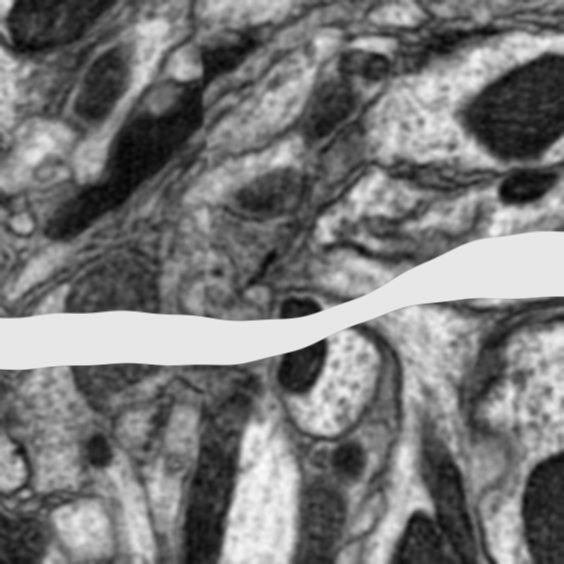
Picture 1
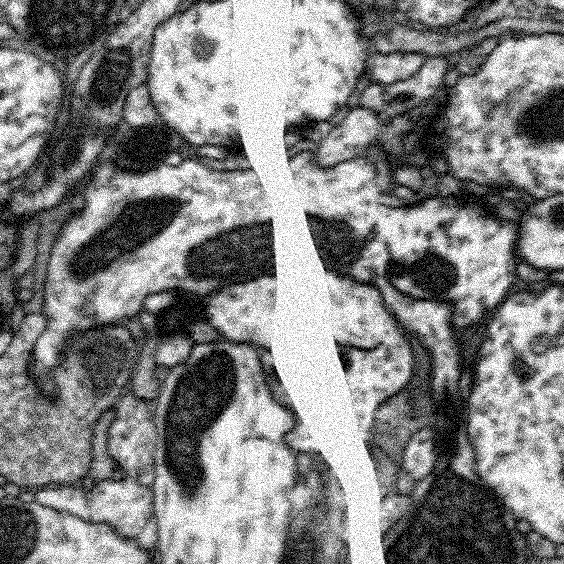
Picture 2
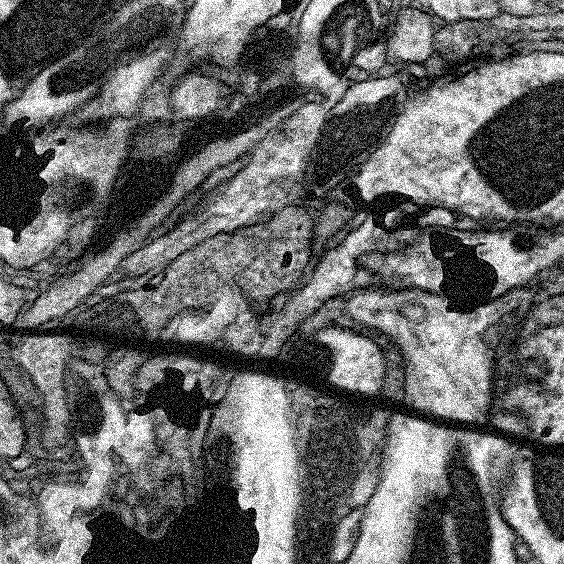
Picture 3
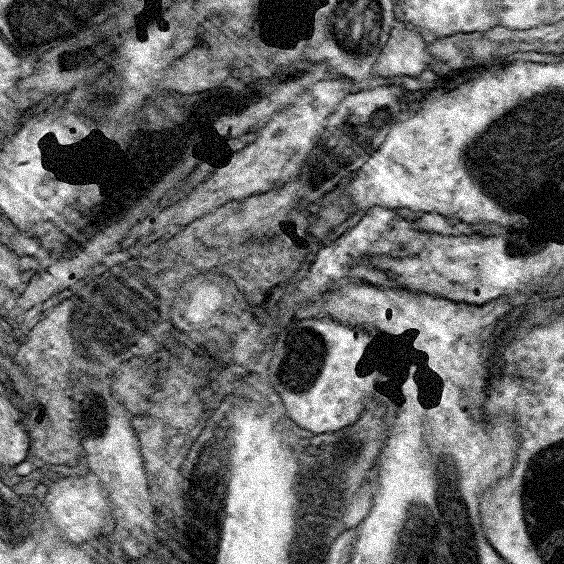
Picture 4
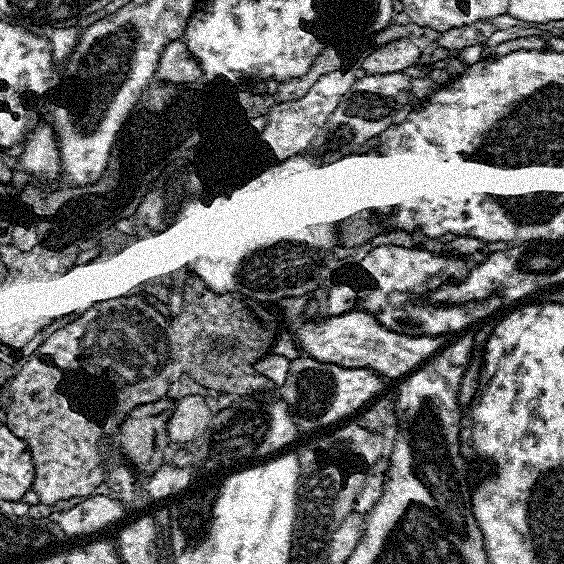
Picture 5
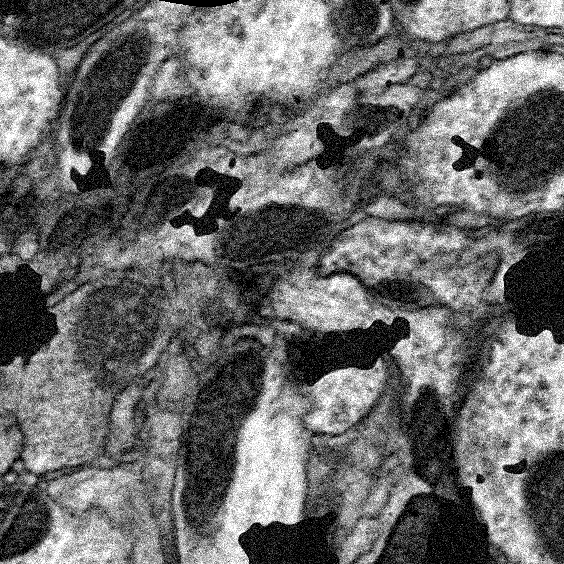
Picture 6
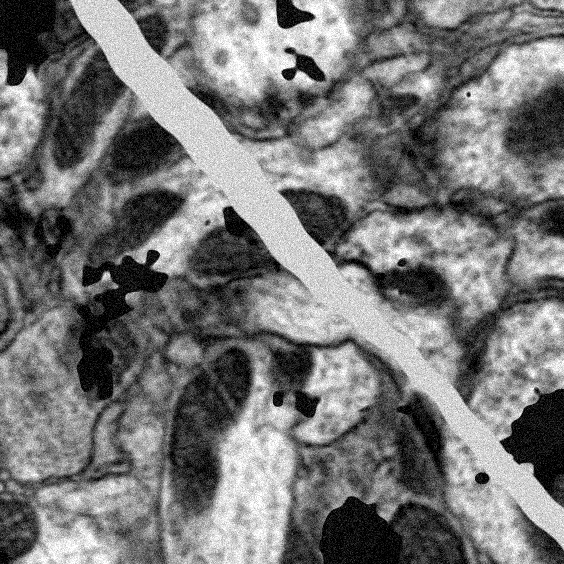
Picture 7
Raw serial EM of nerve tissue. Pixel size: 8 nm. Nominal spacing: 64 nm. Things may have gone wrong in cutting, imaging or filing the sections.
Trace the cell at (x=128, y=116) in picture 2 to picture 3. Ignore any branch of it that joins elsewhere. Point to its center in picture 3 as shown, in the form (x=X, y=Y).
(x=197, y=96)

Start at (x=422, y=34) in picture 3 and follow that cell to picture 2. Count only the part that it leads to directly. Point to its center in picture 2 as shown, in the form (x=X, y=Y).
(x=385, y=69)

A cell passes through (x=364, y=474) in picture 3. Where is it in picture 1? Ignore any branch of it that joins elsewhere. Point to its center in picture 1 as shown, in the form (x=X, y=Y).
(x=375, y=504)

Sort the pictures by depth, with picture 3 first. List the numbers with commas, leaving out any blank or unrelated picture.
3, 4, 1, 5, 6, 7, 2

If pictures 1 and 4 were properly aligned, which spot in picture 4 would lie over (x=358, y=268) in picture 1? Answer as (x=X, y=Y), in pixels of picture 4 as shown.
(x=360, y=297)

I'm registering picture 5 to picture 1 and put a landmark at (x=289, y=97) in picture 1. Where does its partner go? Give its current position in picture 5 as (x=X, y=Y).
(x=291, y=132)

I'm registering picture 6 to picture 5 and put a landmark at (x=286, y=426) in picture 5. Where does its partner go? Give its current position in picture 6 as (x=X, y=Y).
(x=274, y=394)

